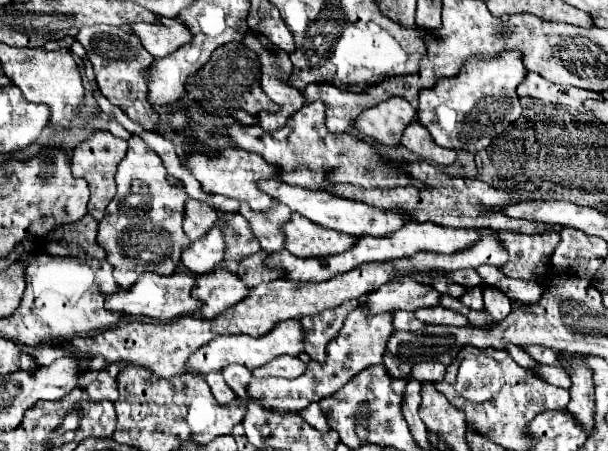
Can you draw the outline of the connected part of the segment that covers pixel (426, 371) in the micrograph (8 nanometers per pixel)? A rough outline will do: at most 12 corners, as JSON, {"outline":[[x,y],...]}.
{"outline":[[418,362],[412,376],[418,382],[440,382],[446,366],[440,362]]}

